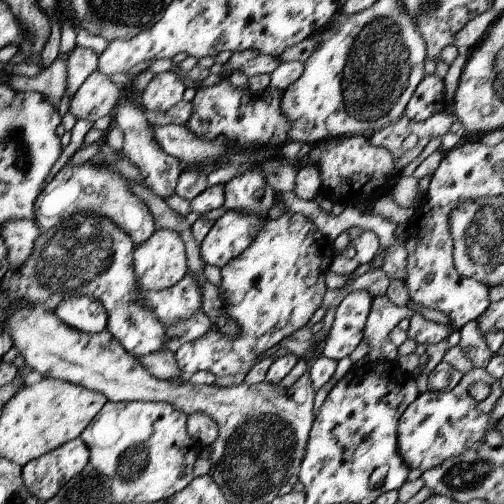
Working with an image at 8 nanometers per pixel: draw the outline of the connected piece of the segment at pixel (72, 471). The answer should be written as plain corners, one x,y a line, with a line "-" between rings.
80,438
33,459
21,468
21,478
26,489
39,503
55,498
91,459
90,450

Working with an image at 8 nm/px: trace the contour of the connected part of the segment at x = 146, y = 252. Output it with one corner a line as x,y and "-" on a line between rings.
157,228
151,239
136,245
134,251
134,272
138,286
142,289
160,291
175,286
188,274
186,242
182,234
174,229

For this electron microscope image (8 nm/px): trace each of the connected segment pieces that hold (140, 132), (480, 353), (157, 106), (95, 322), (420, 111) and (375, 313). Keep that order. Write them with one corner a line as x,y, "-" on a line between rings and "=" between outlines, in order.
122,99
118,103
119,107
112,111
112,116
113,125
120,128
124,134
123,154
140,169
146,186
152,190
153,194
167,200
168,197
175,194
175,187
183,173
182,162
168,154
159,144
152,124
145,118
145,112
142,112
140,108
135,108
126,99
=
477,321
468,322
462,329
461,340
458,345
463,349
464,354
473,363
473,368
484,368
495,356
488,348
485,337
481,332
480,324
=
172,71
158,74
142,91
142,104
153,112
167,112
180,104
186,86
=
70,295
58,304
55,314
67,326
84,333
100,333
108,325
102,302
87,295
=
434,72
430,76
424,76
414,90
405,109
405,116
414,121
424,121
435,113
444,113
445,108
445,84
442,78
=
386,295
373,298
363,335
363,341
370,347
367,355
370,356
371,362
382,360
392,363
396,360
398,350
390,341
390,332
400,321
410,319
416,313
411,305
403,308
395,306

